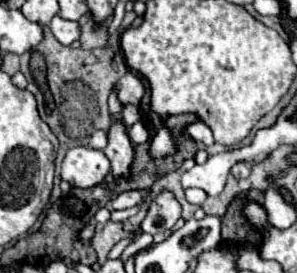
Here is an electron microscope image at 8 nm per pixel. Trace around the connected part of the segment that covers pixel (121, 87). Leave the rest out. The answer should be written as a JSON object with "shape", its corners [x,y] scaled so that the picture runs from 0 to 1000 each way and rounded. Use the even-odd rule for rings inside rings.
{"shape":[[[424,264],[384,322],[411,381],[465,381],[485,352],[485,308],[451,264]]]}

